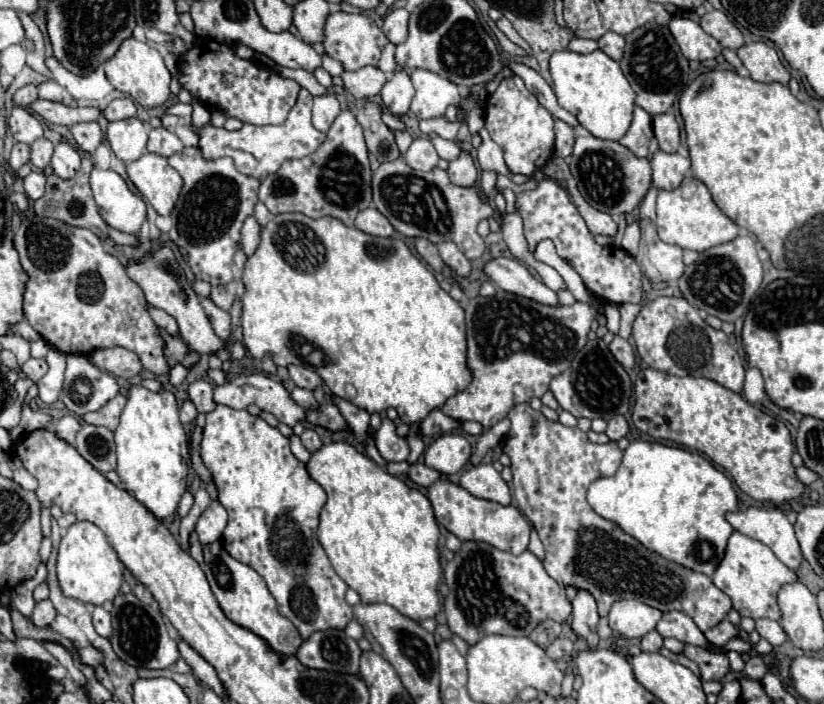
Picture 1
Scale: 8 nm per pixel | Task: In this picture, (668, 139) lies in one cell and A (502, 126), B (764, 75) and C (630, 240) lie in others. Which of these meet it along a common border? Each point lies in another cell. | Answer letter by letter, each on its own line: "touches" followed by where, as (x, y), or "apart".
A: apart
B: apart
C: apart

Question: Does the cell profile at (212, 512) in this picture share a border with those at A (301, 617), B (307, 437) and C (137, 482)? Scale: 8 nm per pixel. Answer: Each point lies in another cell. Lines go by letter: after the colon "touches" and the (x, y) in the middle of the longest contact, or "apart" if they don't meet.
A: touches (227, 517)
B: apart
C: apart

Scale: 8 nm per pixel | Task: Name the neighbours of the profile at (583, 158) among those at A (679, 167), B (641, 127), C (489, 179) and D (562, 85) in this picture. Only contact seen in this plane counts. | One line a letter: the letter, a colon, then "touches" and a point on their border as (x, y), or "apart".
A: touches (651, 171)
B: touches (630, 151)
C: apart
D: touches (600, 138)

